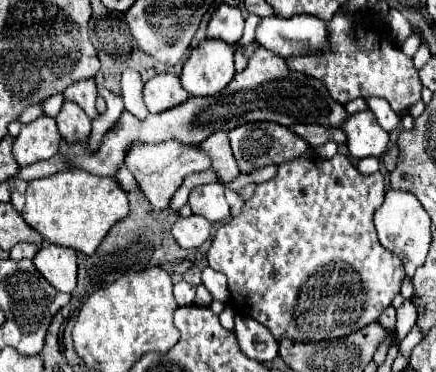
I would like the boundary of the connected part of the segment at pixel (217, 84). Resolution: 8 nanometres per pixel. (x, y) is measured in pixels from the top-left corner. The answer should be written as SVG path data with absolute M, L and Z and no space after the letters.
M205 38L187 58L181 84L191 96L213 96L219 94L233 76L233 48L223 40Z

